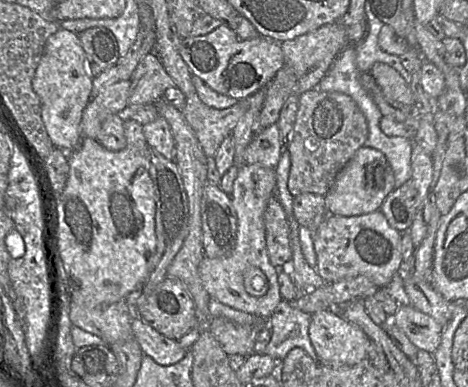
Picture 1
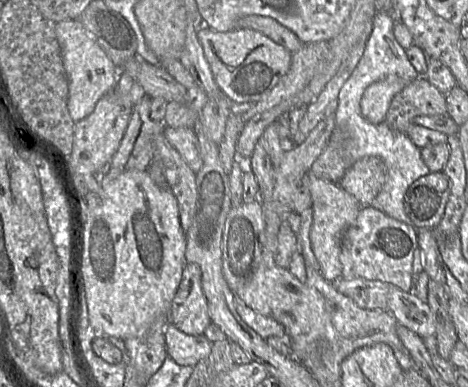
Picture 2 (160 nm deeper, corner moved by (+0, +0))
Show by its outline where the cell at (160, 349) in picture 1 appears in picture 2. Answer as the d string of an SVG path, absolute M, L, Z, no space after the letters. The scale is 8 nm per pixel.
M170 324L164 338L168 356L181 366L194 367L210 354L213 344L204 335L189 335Z

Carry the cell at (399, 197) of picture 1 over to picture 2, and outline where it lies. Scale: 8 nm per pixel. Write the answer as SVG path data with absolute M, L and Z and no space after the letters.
M442 172L414 181L404 197L404 210L416 229L434 229L441 221L449 200L449 179Z

